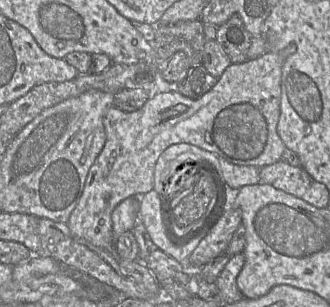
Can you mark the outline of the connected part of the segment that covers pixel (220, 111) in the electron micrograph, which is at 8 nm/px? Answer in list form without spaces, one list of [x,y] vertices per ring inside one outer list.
[[[267,52],[253,60],[232,63],[213,88],[198,99],[162,87],[136,111],[108,108],[103,117],[106,142],[88,171],[82,194],[66,223],[69,231],[114,252],[112,211],[124,199],[141,198],[153,189],[156,162],[170,145],[189,143],[242,166],[262,168],[281,160],[287,148],[277,132],[282,66],[281,55]]]

